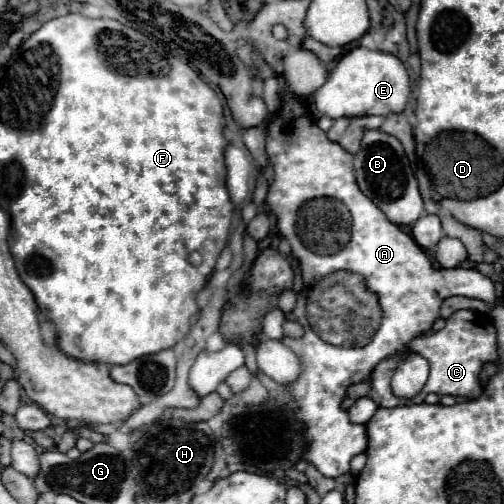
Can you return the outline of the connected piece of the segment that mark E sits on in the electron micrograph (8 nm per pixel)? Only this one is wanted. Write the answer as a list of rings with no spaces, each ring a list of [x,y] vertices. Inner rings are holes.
[[[354,48],[346,52],[332,74],[328,76],[326,84],[316,92],[316,108],[320,114],[330,118],[360,118],[370,114],[386,116],[390,112],[402,112],[410,100],[410,80],[406,74],[404,64],[386,52],[368,50],[368,48]]]

